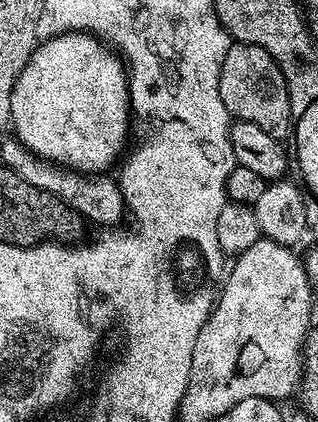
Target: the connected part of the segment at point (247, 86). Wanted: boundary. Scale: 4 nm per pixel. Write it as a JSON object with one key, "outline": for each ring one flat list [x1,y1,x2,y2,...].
{"outline":[[232,42,221,65,219,92,232,120,249,121,257,125,257,129,265,129,269,137,280,141,292,134,291,93,287,90,283,70,269,53,265,53,265,49,248,43]]}

